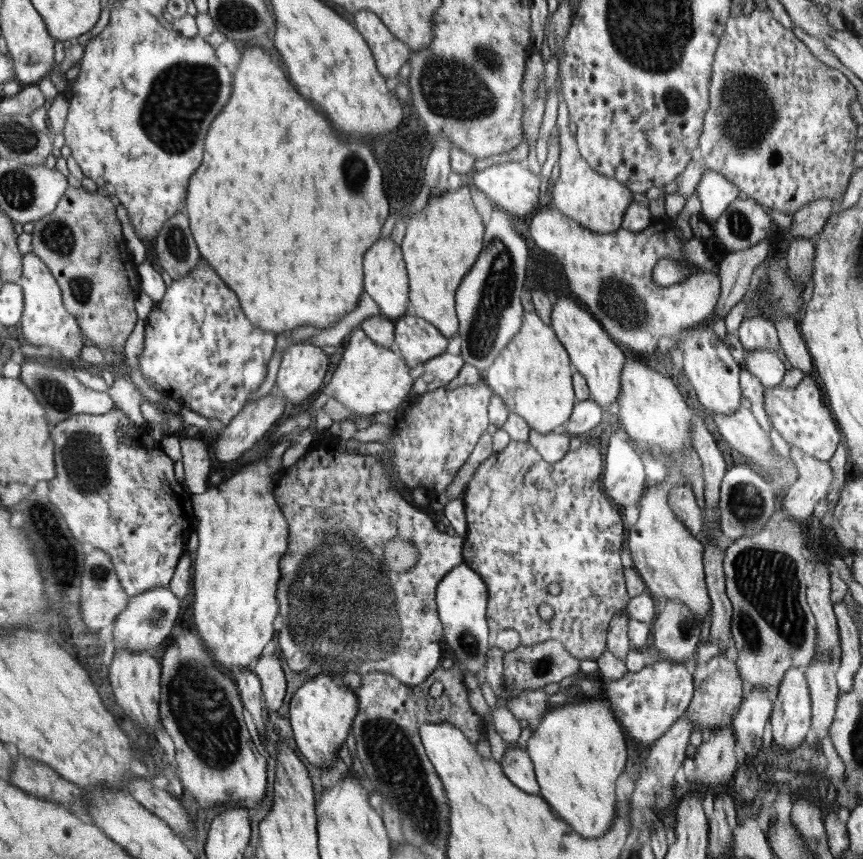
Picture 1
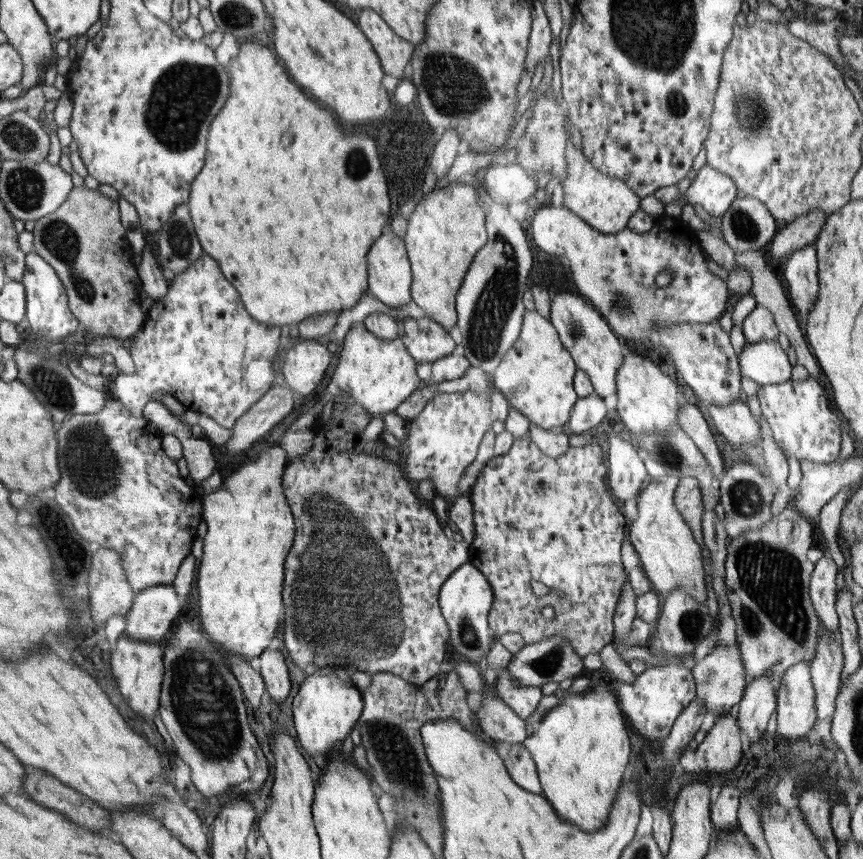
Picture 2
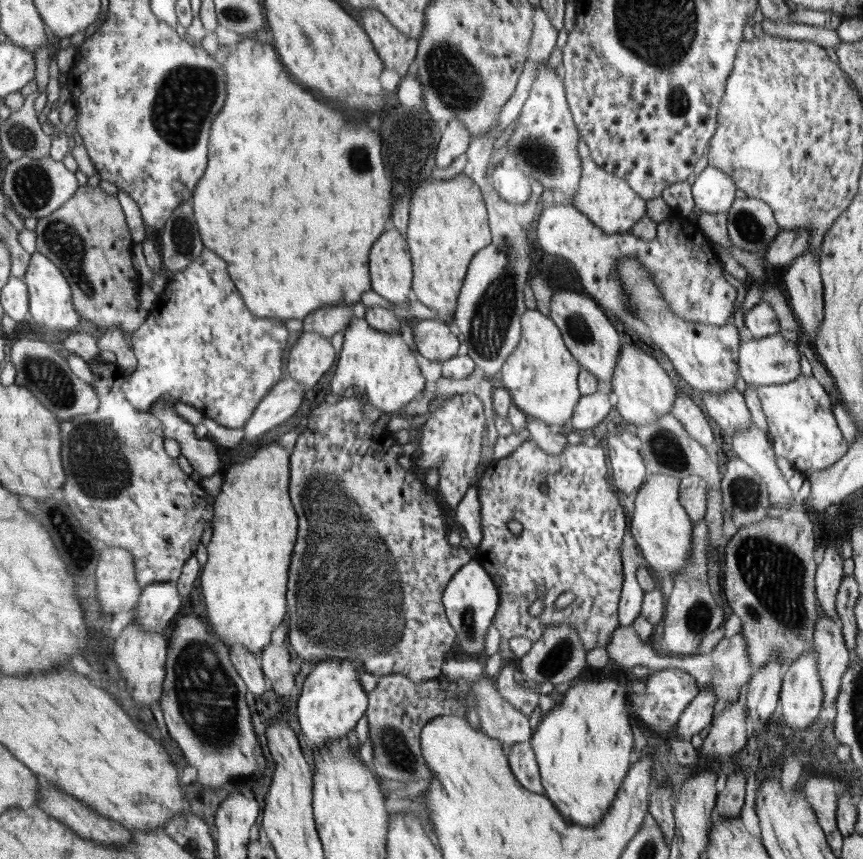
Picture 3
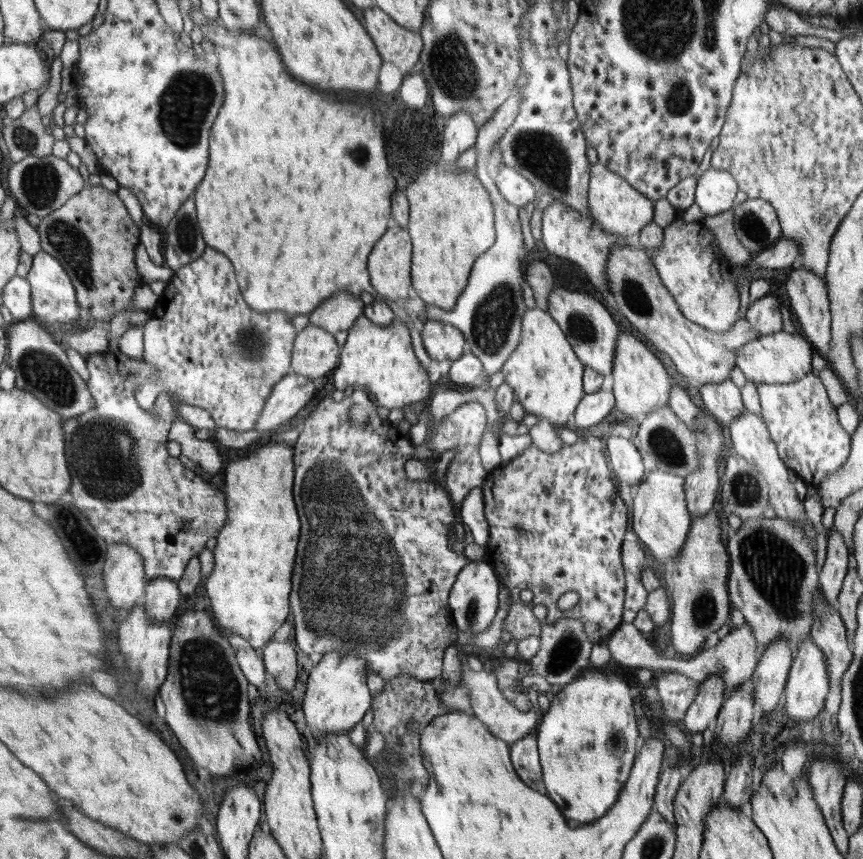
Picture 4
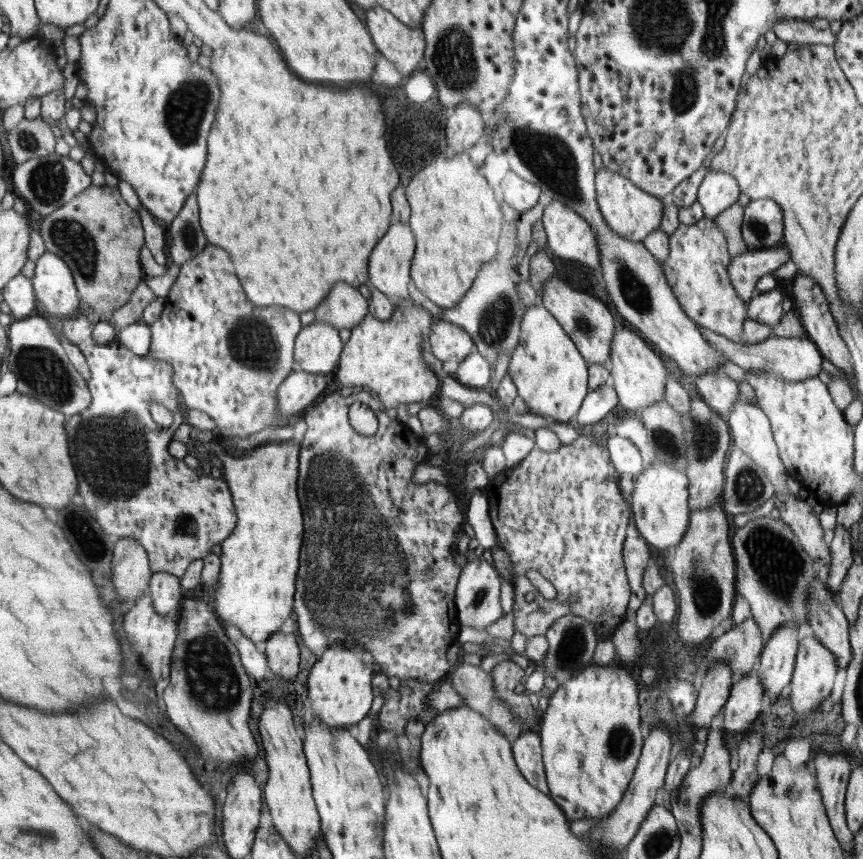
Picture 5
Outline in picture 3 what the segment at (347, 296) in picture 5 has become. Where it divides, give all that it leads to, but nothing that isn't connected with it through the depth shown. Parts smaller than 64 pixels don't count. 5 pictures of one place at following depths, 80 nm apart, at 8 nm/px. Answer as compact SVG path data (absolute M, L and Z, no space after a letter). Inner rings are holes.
M337 304L331 307L320 308L312 312L308 317L303 319L302 332L317 332L330 338L345 330L353 318L353 305Z

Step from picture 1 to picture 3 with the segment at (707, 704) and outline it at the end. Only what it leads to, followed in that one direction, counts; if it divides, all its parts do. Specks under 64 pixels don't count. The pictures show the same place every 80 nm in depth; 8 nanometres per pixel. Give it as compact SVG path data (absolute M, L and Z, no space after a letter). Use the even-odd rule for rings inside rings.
M737 633L730 638L723 638L722 641L710 652L708 655L695 654L690 656L652 656L650 662L650 670L666 670L667 668L680 668L684 672L690 673L697 682L700 690L712 689L715 692L717 701L724 700L724 702L734 702L740 696L740 688L749 682L754 668L751 665L750 657L746 652L746 640L743 634Z

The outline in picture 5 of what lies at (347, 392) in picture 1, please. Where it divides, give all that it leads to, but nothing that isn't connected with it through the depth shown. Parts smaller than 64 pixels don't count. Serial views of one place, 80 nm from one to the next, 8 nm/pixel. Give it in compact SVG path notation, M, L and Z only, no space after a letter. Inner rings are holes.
M421 305L398 307L388 320L368 314L351 329L333 377L342 386L363 388L385 409L410 402L430 401L438 390L440 378L428 367L422 355L422 342L428 340L434 322L437 322L437 317L431 316Z

